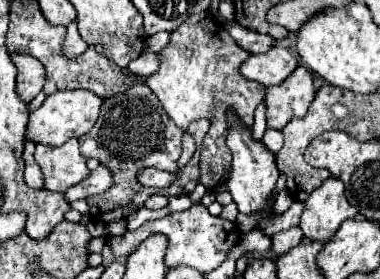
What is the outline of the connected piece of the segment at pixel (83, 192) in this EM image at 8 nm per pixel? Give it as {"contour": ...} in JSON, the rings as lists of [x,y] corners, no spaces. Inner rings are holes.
{"contour":[[[99,164],[83,182],[71,186],[65,192],[65,198],[69,202],[73,202],[79,198],[89,198],[89,196],[95,196],[99,192],[105,192],[107,188],[111,188],[111,170],[103,168],[103,164]]]}

